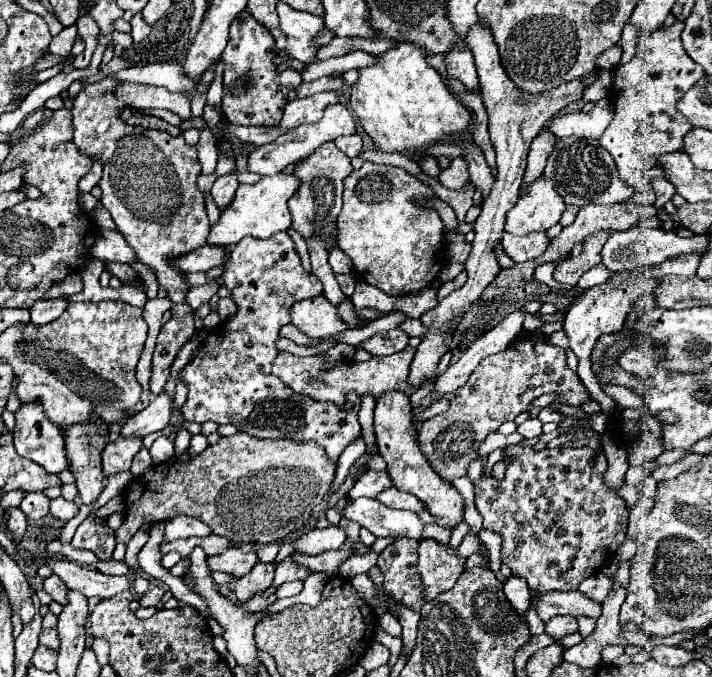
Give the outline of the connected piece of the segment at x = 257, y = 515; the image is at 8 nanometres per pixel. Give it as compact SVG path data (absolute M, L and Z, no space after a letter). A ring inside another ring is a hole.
M237 432L229 438L219 438L217 444L207 446L199 456L187 458L185 454L177 460L169 462L169 466L155 466L149 474L141 478L133 478L133 482L125 488L125 518L121 528L115 532L116 542L127 544L131 536L141 528L141 524L153 522L167 522L177 514L195 516L203 524L211 528L213 534L225 536L231 544L245 546L253 544L261 548L271 542L283 540L293 530L301 528L311 512L323 502L333 476L335 476L335 462L329 462L325 452L315 444L299 444L293 440L259 440L245 432ZM279 476L283 478L283 498L279 500Z

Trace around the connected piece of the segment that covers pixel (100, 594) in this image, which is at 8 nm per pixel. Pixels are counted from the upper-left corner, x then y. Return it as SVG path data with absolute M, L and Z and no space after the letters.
M49 558L47 564L51 566L53 574L57 574L69 586L69 590L77 590L87 598L111 598L133 588L133 582L127 576L109 576L97 568L81 566L71 560Z

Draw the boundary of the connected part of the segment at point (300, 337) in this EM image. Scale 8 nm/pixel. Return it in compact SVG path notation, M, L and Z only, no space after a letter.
M287 324L283 326L280 329L279 334L282 337L288 338L292 341L294 341L298 345L309 345L309 346L314 346L319 343L318 339L311 339L310 343L308 342L309 337L304 336L304 334L297 329L297 327L293 326L292 324Z

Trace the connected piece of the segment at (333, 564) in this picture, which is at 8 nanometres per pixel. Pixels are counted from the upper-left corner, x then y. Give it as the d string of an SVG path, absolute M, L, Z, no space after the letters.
M347 540L339 550L333 552L325 552L321 556L301 556L299 552L291 554L291 560L297 564L305 564L305 568L309 568L311 572L325 572L327 576L333 576L339 568L339 564L343 560L347 560L351 556L351 542Z

